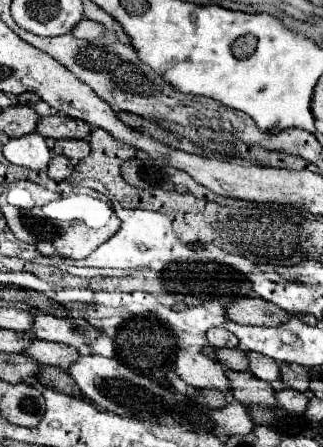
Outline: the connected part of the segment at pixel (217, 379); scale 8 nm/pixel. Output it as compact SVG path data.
M179 349L175 359L175 371L183 381L197 389L219 389L231 395L225 371L219 367L219 363L205 357L201 351L187 353L185 349Z

